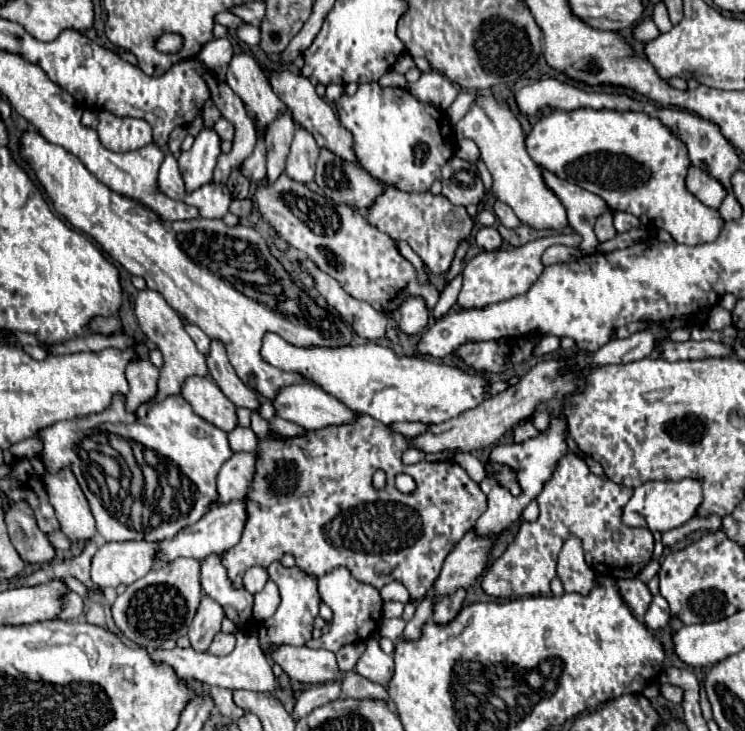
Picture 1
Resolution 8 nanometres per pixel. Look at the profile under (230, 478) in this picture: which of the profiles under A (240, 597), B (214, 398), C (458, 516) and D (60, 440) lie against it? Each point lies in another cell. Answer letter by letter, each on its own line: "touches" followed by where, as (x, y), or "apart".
A: apart
B: apart
C: touches (252, 477)
D: touches (216, 477)

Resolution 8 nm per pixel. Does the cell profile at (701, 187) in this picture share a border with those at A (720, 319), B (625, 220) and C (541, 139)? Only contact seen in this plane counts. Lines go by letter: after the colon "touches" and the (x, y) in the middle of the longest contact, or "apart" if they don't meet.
A: apart
B: apart
C: touches (694, 194)

